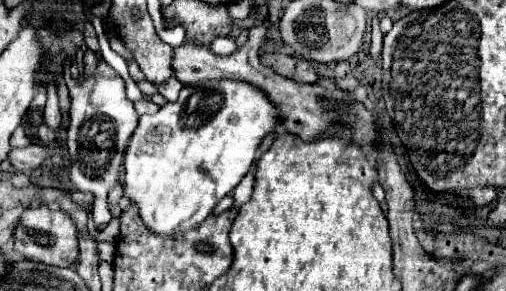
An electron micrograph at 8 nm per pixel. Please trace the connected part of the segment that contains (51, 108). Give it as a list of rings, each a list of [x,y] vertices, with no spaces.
[[[54,86],[48,88],[48,102],[46,102],[46,108],[44,108],[44,120],[52,130],[60,128],[60,108],[58,108],[58,96],[56,96]]]

